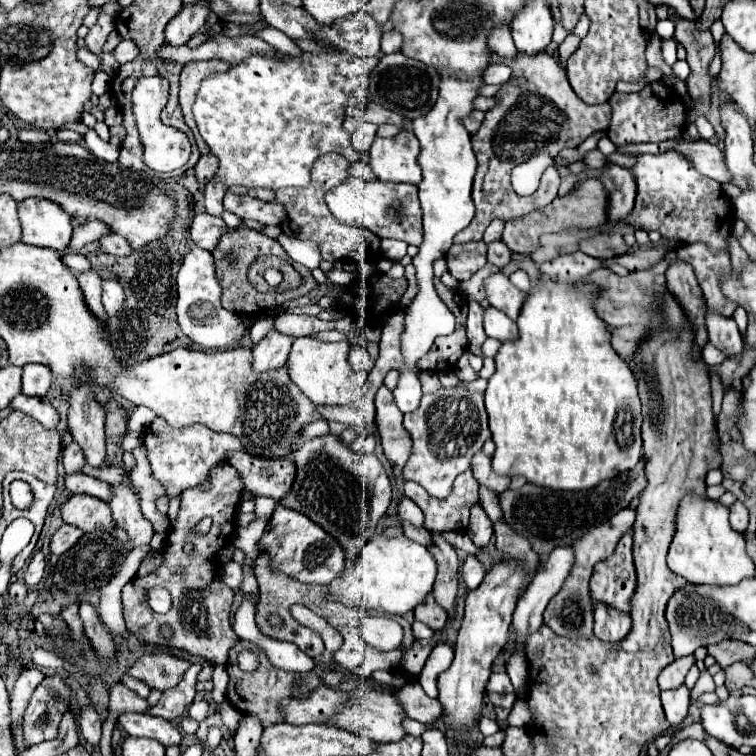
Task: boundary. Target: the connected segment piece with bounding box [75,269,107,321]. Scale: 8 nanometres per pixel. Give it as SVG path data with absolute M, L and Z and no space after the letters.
M91 269L89 273L75 273L75 275L79 279L79 285L83 289L83 295L85 295L85 301L89 305L89 309L101 321L107 321L107 313L103 311L103 305L101 305L101 277L97 275L97 271Z

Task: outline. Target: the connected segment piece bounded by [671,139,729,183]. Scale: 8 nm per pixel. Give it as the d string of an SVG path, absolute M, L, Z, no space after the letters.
M681 139L671 149L681 153L683 157L687 157L699 173L703 173L719 183L729 181L729 171L723 163L723 153L713 143L703 141L703 139L699 139L699 141Z

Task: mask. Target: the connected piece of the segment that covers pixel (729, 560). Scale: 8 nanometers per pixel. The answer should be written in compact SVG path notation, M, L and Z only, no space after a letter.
M695 495L683 499L677 513L677 531L669 547L667 565L673 573L685 577L693 585L737 585L743 579L755 575L753 561L745 551L745 539L729 525L729 511L723 505L707 499L701 501Z

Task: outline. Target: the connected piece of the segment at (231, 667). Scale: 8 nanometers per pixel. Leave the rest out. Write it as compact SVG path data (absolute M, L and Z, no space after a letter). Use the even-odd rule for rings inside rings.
M239 641L231 651L229 651L229 661L227 661L227 673L229 673L229 689L227 689L227 699L233 703L233 707L241 709L243 713L251 713L251 715L257 715L263 723L263 727L269 727L273 723L279 723L279 713L277 713L277 705L283 697L304 697L309 695L319 685L319 679L313 672L306 672L307 677L299 677L299 673L281 671L277 667L273 667L265 657L263 653L259 651L259 667L251 673L247 671L241 671L239 665L237 665L237 655L247 649L247 651L253 651L255 653L255 645L251 643L245 643L245 641ZM301 679L299 685L295 685L297 681Z

